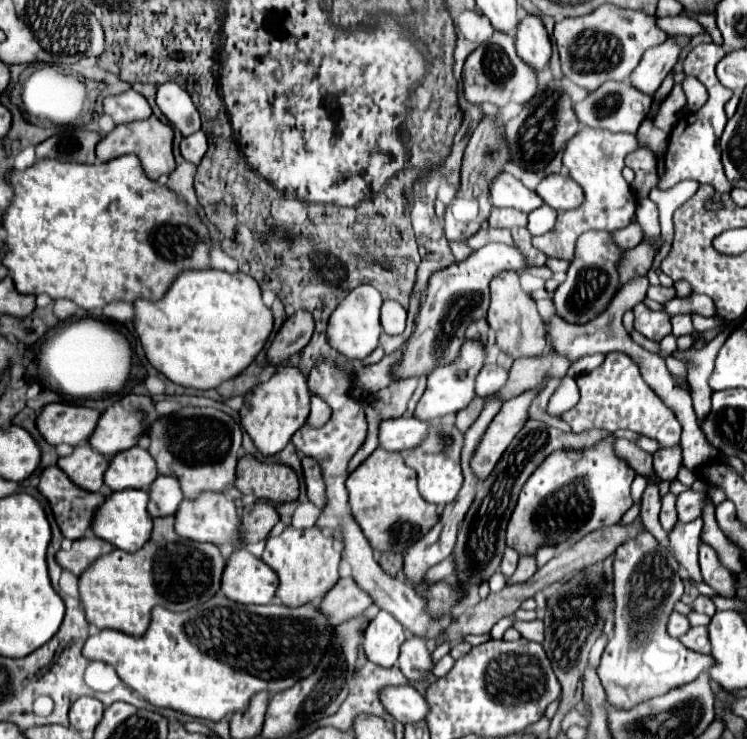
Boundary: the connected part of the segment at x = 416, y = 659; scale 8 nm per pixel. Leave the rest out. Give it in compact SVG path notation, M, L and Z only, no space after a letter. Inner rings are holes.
M413 636L411 640L405 640L405 644L401 646L397 666L411 682L427 680L433 670L433 660L425 640L417 640L417 636Z

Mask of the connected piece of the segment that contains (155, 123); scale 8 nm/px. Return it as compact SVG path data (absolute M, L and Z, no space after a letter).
M149 116L147 120L131 122L131 124L119 124L115 126L101 142L97 144L97 158L101 162L109 162L111 158L119 158L123 154L135 154L141 160L141 166L147 174L147 178L157 180L163 174L171 174L175 170L175 158L173 158L173 128L169 124L163 124L157 116Z

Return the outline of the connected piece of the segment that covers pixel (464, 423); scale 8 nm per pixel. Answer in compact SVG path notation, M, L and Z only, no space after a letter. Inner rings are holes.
M481 398L473 400L473 404L469 404L469 408L463 408L461 412L457 412L457 422L455 426L465 432L465 428L469 428L469 424L473 424L473 420L477 418L477 408L481 408Z

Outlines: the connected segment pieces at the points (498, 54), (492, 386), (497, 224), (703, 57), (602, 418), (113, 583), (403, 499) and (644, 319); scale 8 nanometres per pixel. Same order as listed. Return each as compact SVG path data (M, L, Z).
M495 32L485 44L469 54L463 66L463 96L469 104L491 104L497 110L507 104L527 104L537 92L535 72L517 56L515 40L503 32Z
M487 364L477 376L477 396L489 396L489 392L499 392L509 378L509 368L499 364Z
M493 208L489 216L491 228L515 228L515 226L527 226L527 214L517 212L515 208Z
M713 42L699 44L687 54L687 58L683 62L685 74L699 78L709 92L729 92L715 76L715 66L723 56L725 56L723 46L717 46Z
M609 352L599 368L577 376L577 386L581 392L581 400L577 402L577 406L561 416L573 428L573 432L583 432L591 428L613 432L617 428L627 428L657 440L661 448L681 444L681 424L675 412L643 380L639 364L631 356L623 352Z
M175 516L155 518L153 522L153 536L145 548L133 554L113 550L101 556L89 572L79 576L79 594L85 604L87 620L99 630L113 628L129 636L141 636L149 626L155 606L171 608L171 612L187 612L189 608L205 604L221 590L227 560L219 548L179 536L175 532Z
M379 446L355 472L349 474L347 490L353 518L361 526L369 544L379 552L405 552L409 544L425 536L425 532L439 520L437 506L421 498L417 490L417 472L405 464L403 452L389 452Z
M643 302L633 308L635 312L635 330L641 332L645 338L661 342L671 332L671 322L667 312L655 312L647 308Z

